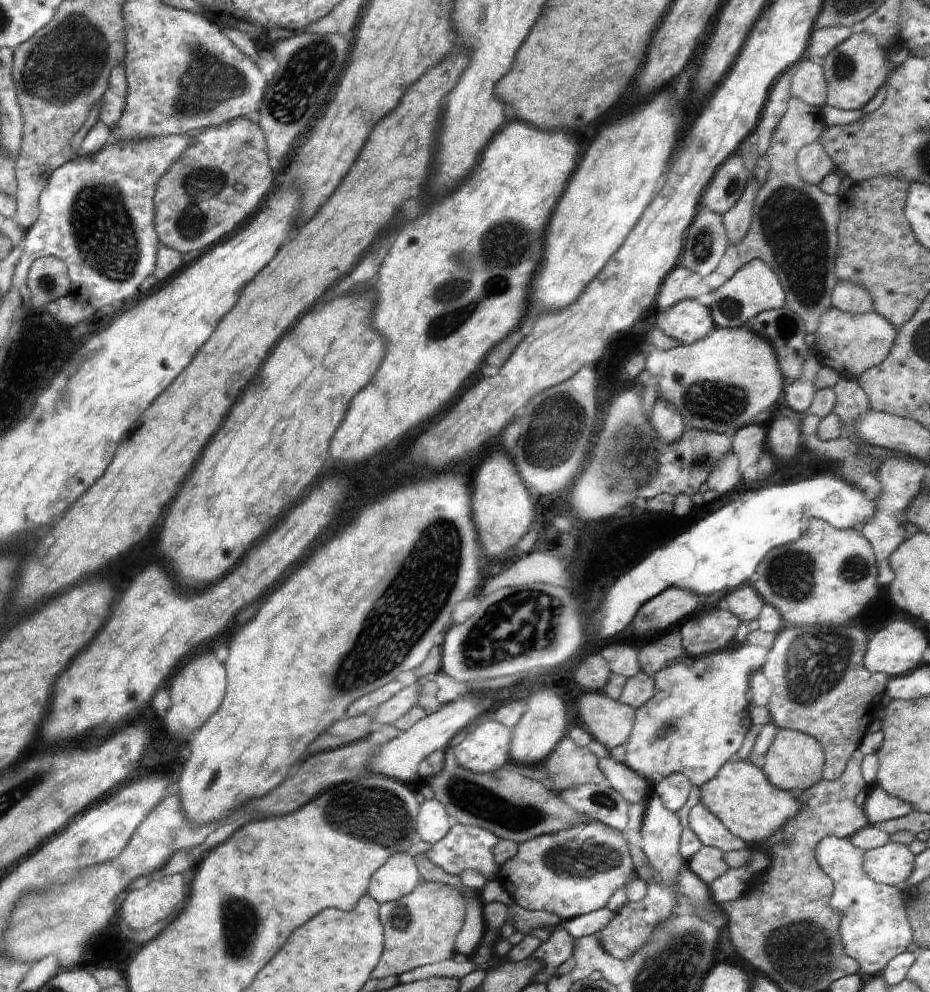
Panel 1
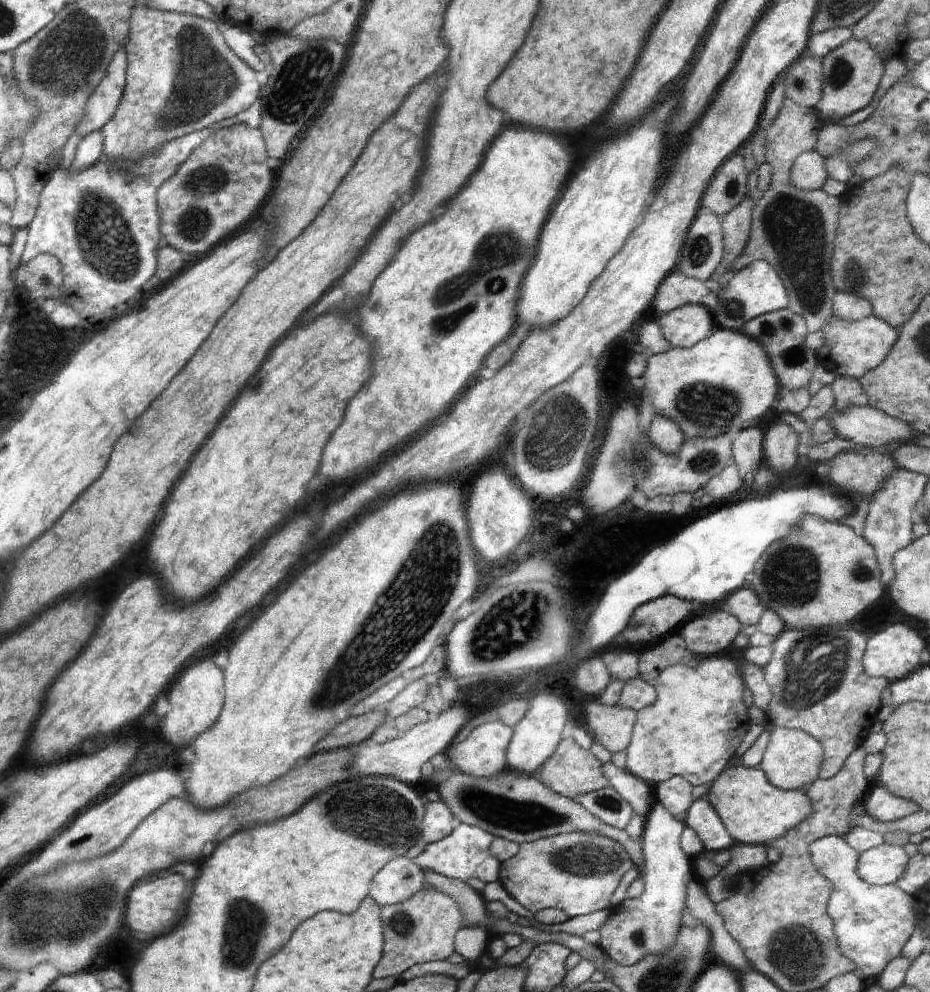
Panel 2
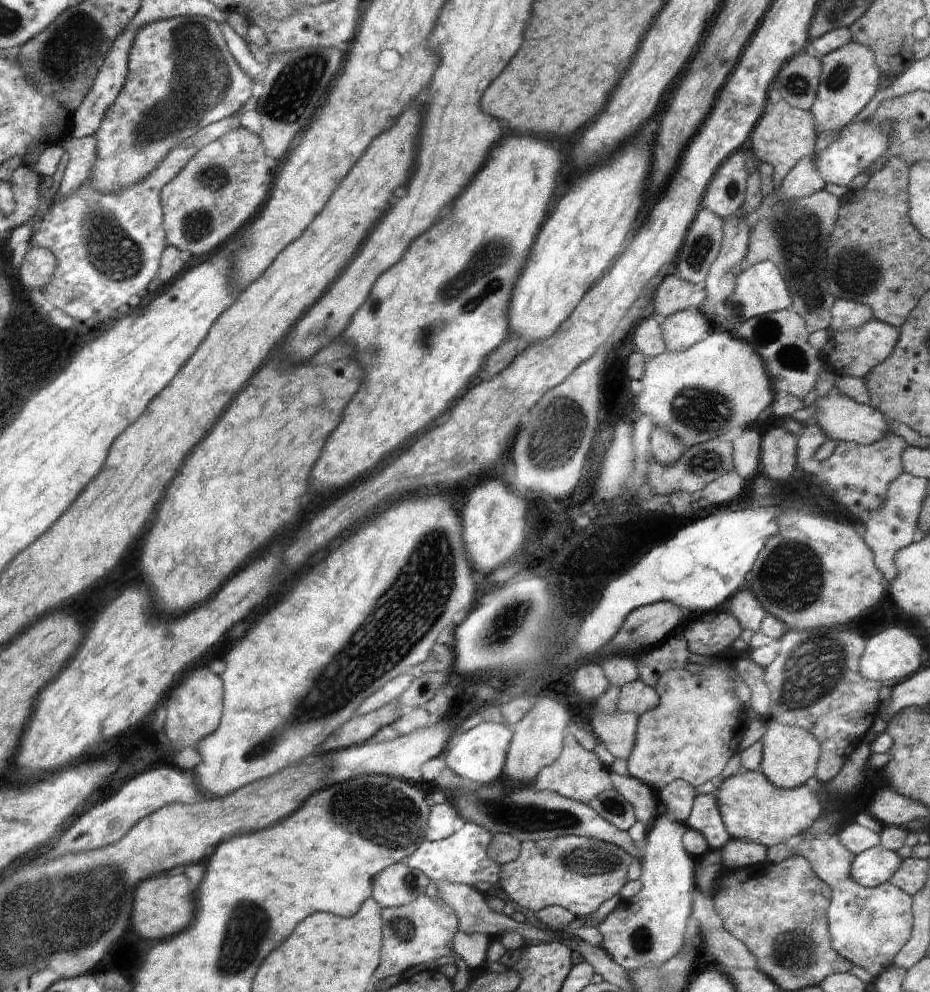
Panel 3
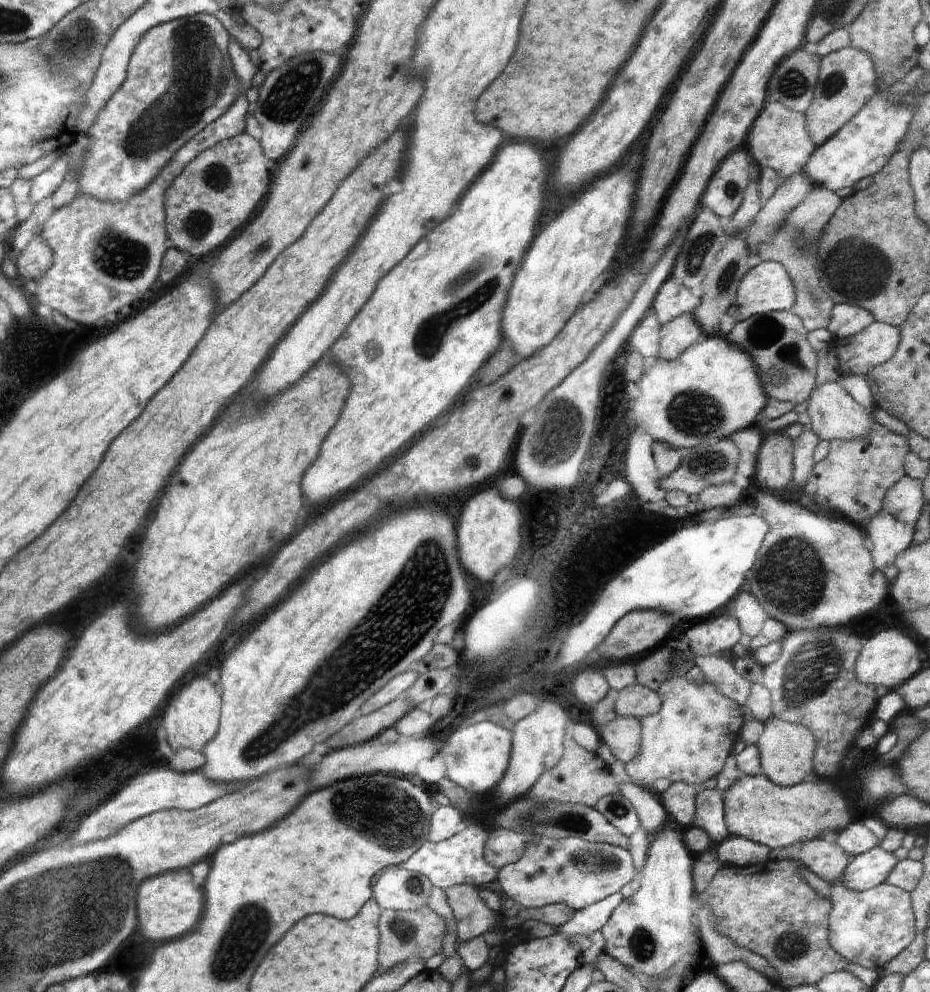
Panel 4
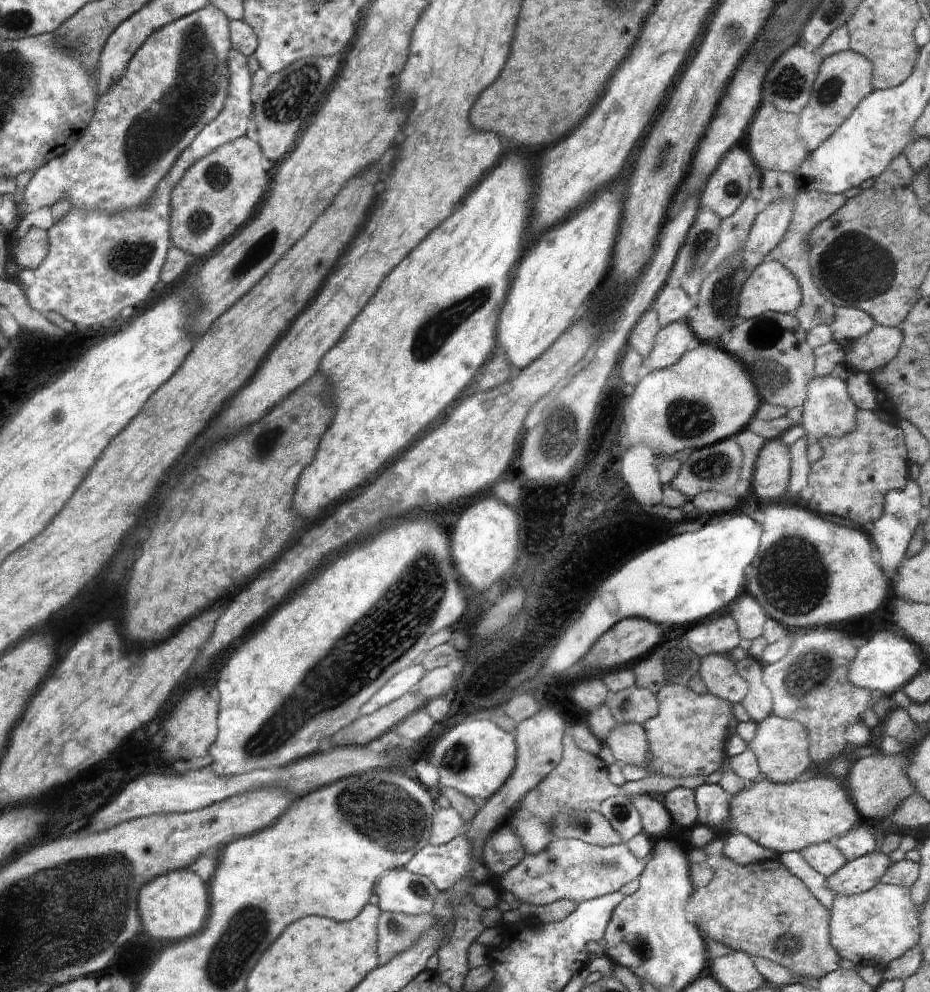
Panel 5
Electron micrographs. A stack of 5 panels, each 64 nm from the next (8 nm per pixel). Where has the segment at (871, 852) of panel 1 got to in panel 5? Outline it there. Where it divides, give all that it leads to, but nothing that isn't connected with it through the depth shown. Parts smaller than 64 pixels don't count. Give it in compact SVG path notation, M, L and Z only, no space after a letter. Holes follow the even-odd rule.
M872 852L848 861L840 870L826 878L826 886L835 897L866 893L879 884L882 874L892 866L892 860L882 852Z

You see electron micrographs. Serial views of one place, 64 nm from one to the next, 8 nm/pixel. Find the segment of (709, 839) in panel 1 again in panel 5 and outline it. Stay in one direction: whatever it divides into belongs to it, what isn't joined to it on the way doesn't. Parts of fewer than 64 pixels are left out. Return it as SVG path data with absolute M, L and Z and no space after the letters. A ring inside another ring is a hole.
M719 784L700 785L695 791L699 825L710 826L717 834L728 834L726 829L729 818L731 798Z

